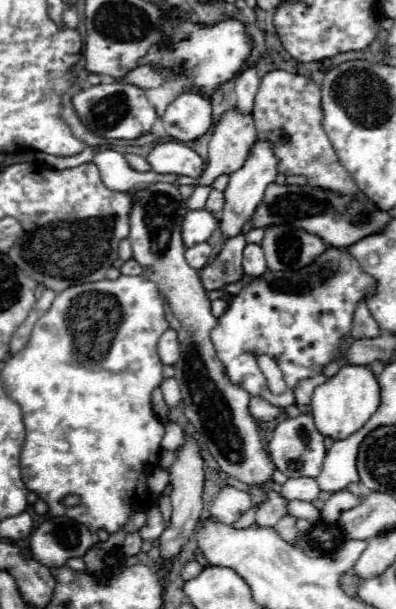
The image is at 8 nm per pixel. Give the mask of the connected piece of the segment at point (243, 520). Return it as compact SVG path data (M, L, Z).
M260 501L258 505L254 505L250 511L246 511L246 513L244 513L244 515L242 515L242 517L240 517L236 523L234 523L234 527L236 527L236 529L252 527L252 525L254 525L254 515L256 515L256 511L258 511L258 507L260 507L260 505L262 505L262 501Z

